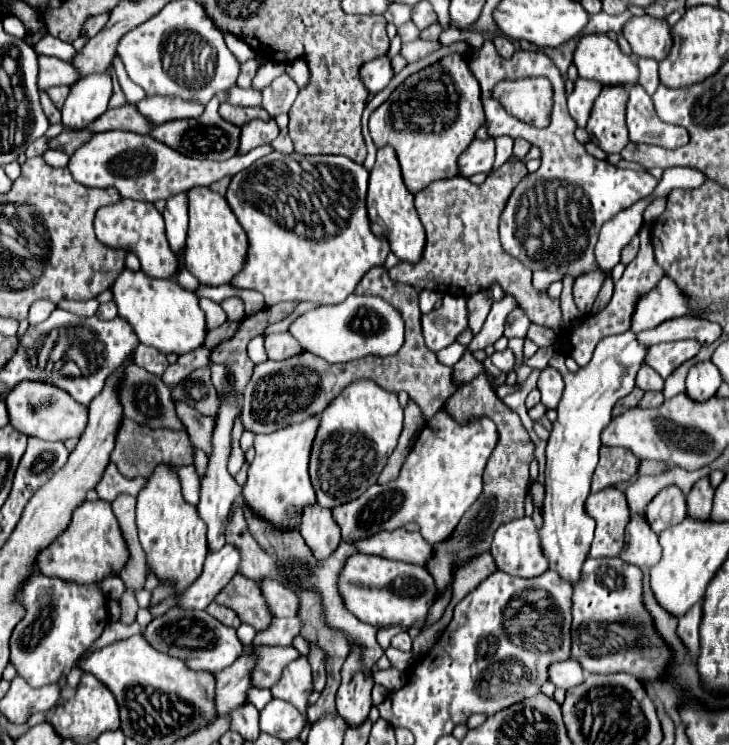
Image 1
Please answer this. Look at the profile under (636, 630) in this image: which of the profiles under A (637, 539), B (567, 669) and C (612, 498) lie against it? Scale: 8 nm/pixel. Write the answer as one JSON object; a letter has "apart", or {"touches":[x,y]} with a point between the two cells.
{"A":{"touches":[629,563]},"B":{"touches":[579,664]},"C":{"touches":[603,557]}}

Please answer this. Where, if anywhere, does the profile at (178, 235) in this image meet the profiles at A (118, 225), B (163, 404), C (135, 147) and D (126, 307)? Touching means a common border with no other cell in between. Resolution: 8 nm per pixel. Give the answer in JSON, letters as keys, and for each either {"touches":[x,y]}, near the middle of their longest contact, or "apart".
{"A":{"touches":[166,236]},"B":"apart","C":{"touches":[176,192]},"D":"apart"}

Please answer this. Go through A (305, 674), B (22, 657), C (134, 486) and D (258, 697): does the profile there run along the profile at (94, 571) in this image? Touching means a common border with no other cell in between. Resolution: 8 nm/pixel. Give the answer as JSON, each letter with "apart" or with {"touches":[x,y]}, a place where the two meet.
{"A":"apart","B":{"touches":[66,580]},"C":{"touches":[104,500]},"D":"apart"}

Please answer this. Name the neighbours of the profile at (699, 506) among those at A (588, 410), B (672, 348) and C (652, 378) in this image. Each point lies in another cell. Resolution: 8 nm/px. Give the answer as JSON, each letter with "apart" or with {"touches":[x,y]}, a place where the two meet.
{"A":"apart","B":"apart","C":"apart"}

